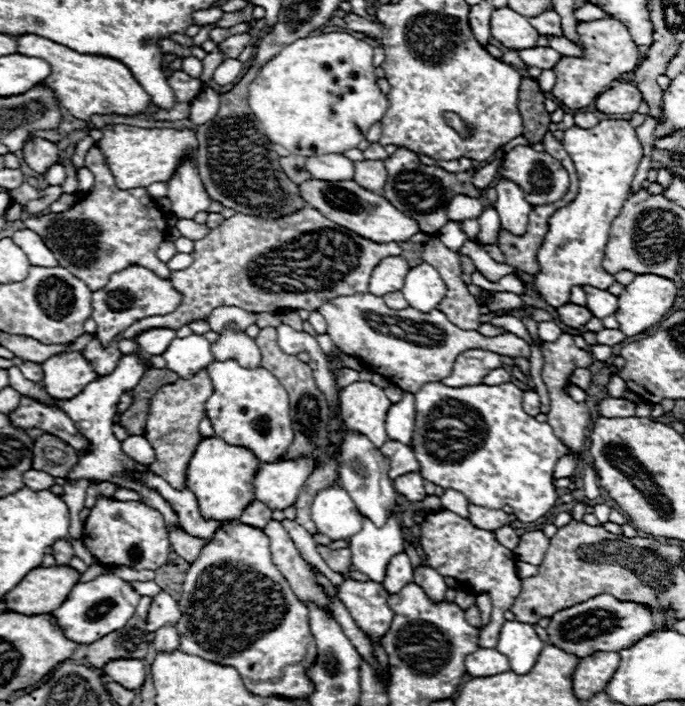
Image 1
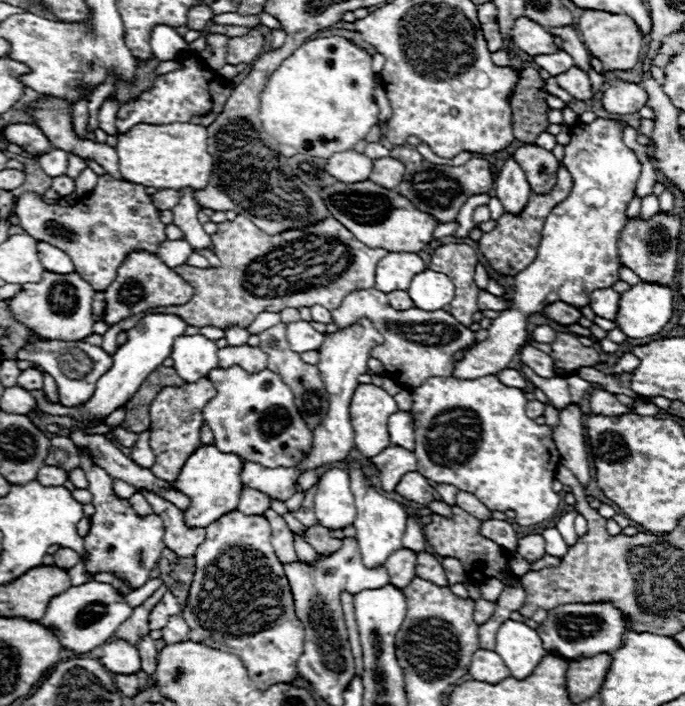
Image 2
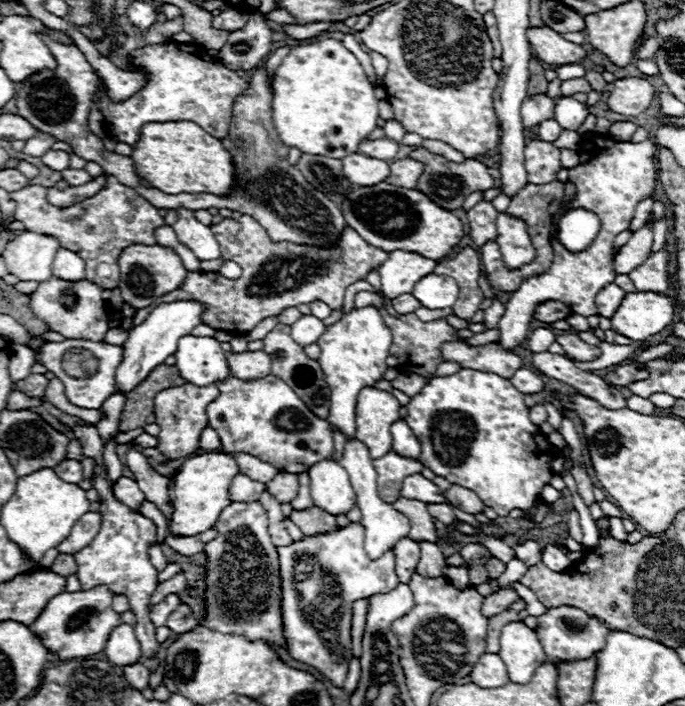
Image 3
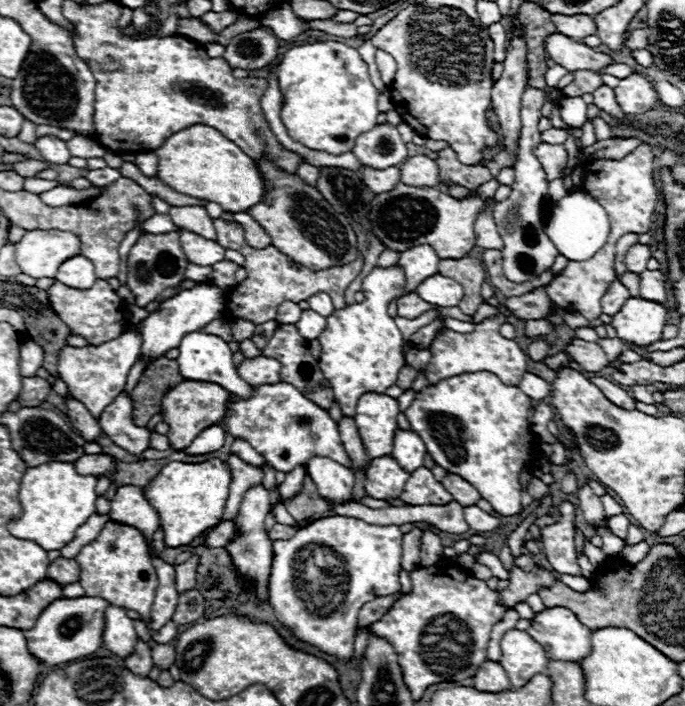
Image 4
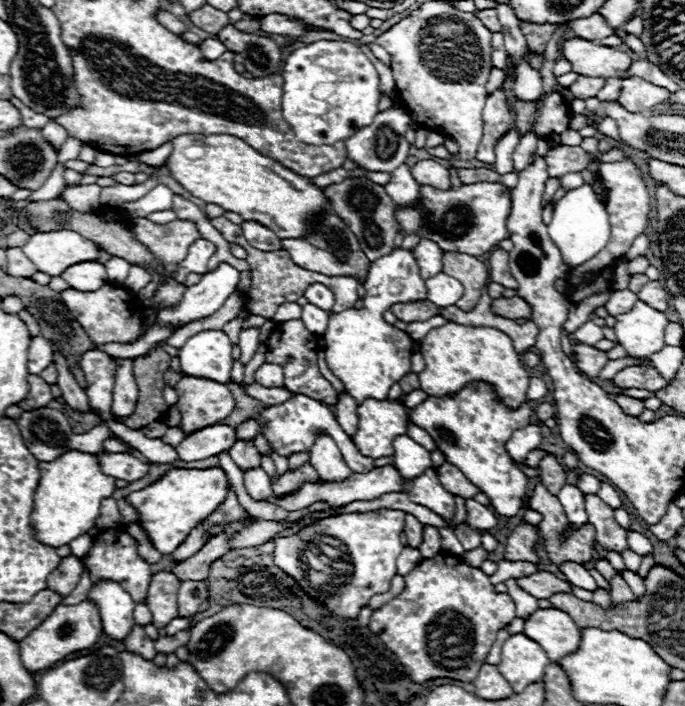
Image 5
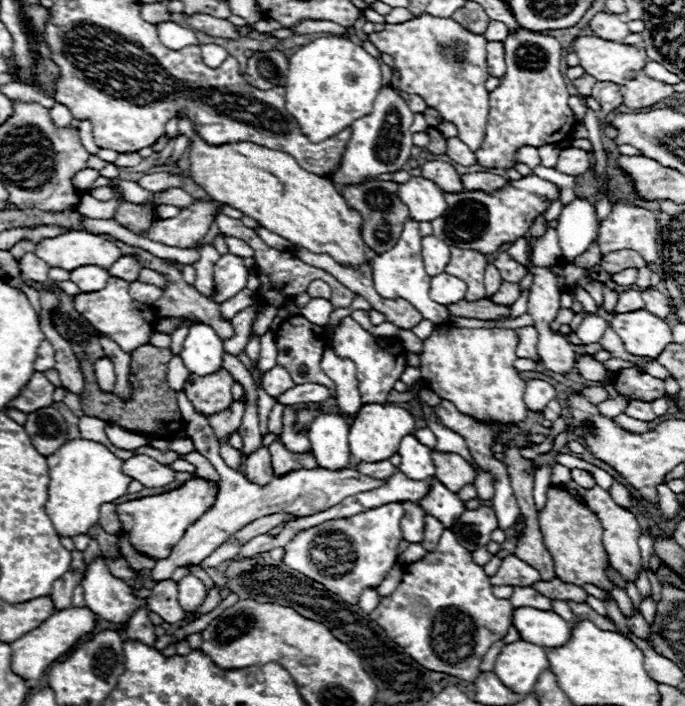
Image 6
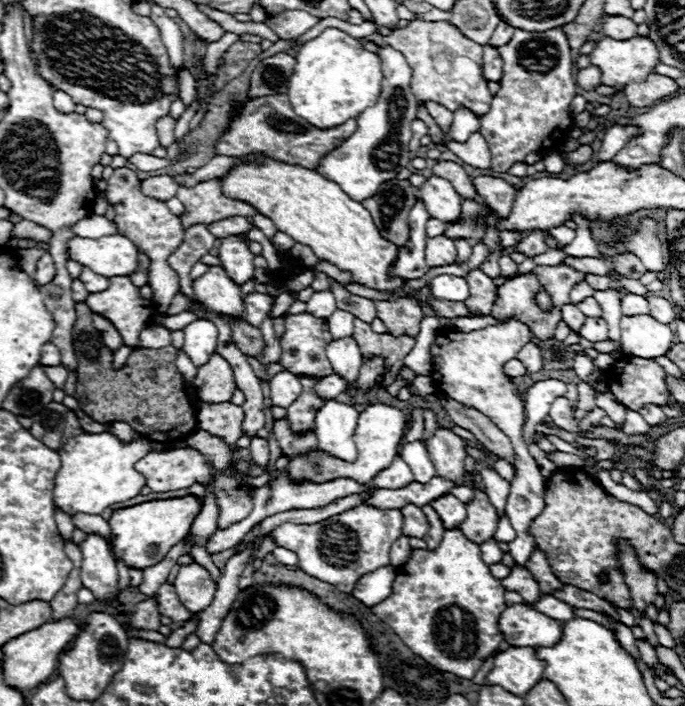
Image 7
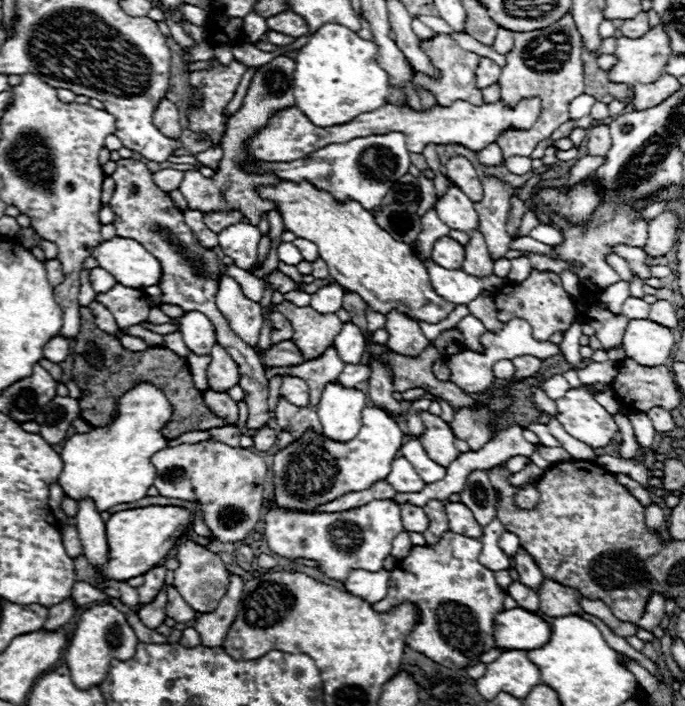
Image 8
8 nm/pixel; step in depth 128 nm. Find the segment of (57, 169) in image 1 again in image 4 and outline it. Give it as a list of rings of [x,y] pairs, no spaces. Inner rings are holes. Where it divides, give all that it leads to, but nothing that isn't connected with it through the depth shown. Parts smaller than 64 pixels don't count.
[[[42,136],[34,142],[34,146],[40,150],[42,158],[52,164],[68,164],[70,150],[66,148],[66,142],[56,136]]]

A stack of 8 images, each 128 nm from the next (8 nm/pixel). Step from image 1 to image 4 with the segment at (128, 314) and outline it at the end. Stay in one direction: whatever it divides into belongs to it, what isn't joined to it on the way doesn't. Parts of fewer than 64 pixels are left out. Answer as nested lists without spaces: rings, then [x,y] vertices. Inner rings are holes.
[[[180,230],[174,232],[166,232],[166,234],[150,234],[144,232],[138,242],[132,246],[130,256],[128,256],[128,282],[126,286],[132,290],[134,294],[134,304],[140,308],[146,308],[152,300],[156,300],[156,296],[170,288],[176,286],[184,280],[184,272],[186,272],[186,258],[184,252],[180,248]]]

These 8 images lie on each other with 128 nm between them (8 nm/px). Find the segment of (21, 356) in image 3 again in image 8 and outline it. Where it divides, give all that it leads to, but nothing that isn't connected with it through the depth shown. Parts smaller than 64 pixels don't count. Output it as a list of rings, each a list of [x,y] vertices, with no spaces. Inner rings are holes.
[[[54,336],[46,346],[44,346],[44,358],[48,358],[50,362],[64,362],[66,356],[72,352],[70,348],[70,340],[64,336]]]

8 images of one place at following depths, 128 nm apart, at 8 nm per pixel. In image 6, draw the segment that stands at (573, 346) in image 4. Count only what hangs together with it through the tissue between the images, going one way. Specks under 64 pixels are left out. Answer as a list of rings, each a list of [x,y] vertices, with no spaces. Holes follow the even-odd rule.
[[[582,354],[582,356],[578,358],[576,368],[578,368],[578,372],[580,372],[584,378],[594,380],[594,382],[602,382],[602,380],[606,378],[606,374],[608,374],[608,370],[602,366],[602,362],[594,360],[590,354]]]

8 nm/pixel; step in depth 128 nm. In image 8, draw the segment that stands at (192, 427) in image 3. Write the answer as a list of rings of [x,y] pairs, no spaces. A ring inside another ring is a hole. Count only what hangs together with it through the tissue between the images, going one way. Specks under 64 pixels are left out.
[[[216,344],[212,348],[210,356],[212,356],[212,362],[208,366],[208,386],[212,390],[226,392],[234,384],[238,384],[238,364],[226,352],[226,348],[222,348],[220,344]]]

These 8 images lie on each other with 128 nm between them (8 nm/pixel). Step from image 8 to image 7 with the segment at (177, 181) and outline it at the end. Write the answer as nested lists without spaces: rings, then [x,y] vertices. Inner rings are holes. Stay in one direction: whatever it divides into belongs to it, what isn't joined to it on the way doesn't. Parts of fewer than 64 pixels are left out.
[[[164,174],[164,176],[152,176],[142,180],[142,188],[146,196],[156,196],[158,200],[170,200],[176,194],[178,184],[174,182],[172,176]]]

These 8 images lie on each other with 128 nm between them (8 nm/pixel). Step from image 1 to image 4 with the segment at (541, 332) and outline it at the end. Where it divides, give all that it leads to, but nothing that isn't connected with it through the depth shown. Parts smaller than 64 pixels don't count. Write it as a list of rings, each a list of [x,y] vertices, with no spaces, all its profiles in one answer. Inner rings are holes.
[[[542,338],[534,340],[534,342],[528,346],[528,350],[526,350],[528,358],[534,360],[534,362],[544,360],[544,358],[546,358],[546,352],[548,352],[548,344],[546,344],[546,340],[542,340]]]

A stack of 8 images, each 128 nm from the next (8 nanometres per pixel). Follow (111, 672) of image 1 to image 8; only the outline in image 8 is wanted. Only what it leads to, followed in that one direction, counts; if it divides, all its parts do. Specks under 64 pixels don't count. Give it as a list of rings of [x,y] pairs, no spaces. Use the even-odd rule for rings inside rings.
[[[92,498],[78,500],[78,512],[76,512],[76,530],[80,532],[80,542],[84,544],[84,554],[90,560],[92,566],[102,566],[108,558],[108,546],[106,546],[106,528],[104,520],[100,518],[100,512],[96,510],[96,504]]]

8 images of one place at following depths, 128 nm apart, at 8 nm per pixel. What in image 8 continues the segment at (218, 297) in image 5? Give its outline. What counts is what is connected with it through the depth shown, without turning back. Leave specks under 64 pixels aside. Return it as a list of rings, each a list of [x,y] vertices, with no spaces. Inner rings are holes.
[[[238,222],[238,224],[224,228],[224,232],[218,234],[218,244],[226,256],[234,258],[238,268],[248,270],[258,258],[260,236],[262,234],[256,226]]]

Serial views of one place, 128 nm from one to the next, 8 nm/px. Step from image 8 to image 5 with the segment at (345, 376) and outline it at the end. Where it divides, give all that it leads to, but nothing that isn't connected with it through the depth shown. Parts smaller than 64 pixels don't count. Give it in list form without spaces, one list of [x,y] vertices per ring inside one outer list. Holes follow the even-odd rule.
[[[250,384],[250,386],[242,386],[242,388],[248,396],[262,400],[264,404],[282,404],[292,396],[292,392],[286,388],[264,388],[258,384]]]

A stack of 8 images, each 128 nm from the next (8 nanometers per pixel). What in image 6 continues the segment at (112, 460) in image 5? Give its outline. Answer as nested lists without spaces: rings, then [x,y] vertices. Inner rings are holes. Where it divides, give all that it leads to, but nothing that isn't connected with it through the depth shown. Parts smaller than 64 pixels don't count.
[[[144,454],[126,460],[124,472],[128,472],[128,476],[132,476],[134,480],[138,480],[140,484],[144,484],[148,488],[166,486],[176,478],[176,470],[172,470],[170,466],[158,462],[150,456],[144,456]]]

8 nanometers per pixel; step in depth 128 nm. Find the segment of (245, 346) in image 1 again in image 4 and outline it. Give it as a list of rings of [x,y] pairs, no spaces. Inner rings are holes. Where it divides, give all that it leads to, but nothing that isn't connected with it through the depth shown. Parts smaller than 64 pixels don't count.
[[[256,356],[256,358],[246,358],[238,366],[240,376],[248,380],[250,384],[276,384],[280,382],[280,362],[266,358],[266,356]]]

